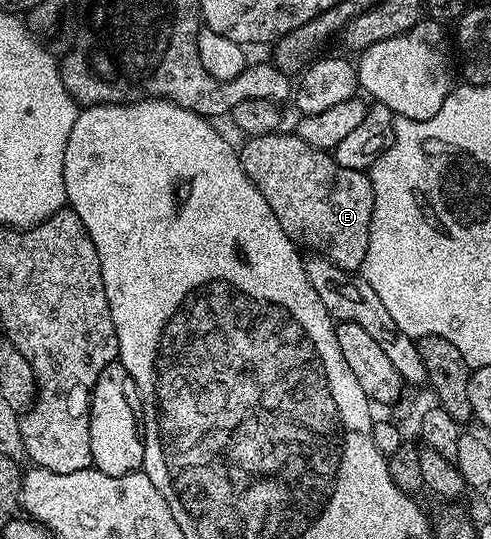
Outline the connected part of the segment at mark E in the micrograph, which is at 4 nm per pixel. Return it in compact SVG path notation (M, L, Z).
M274 132L258 138L249 138L239 153L243 172L259 188L263 200L267 200L271 212L275 212L275 220L283 224L283 232L298 247L326 258L331 264L350 272L360 271L363 260L367 256L367 244L371 232L371 216L373 215L373 185L368 173L363 170L343 168L334 159L332 153L311 148L296 132L281 134Z

